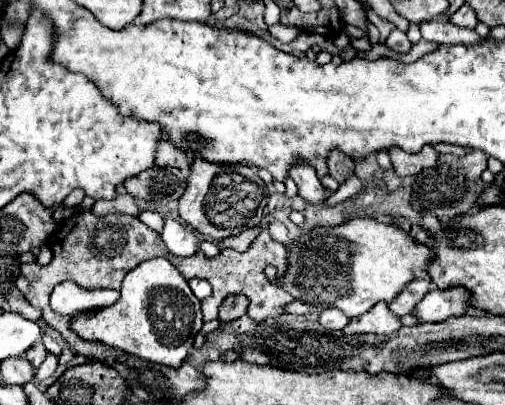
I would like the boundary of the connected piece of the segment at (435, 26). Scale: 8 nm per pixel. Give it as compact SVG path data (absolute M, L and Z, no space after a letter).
M446 19L426 21L426 23L420 25L420 31L422 31L422 37L426 41L434 41L434 43L440 43L440 45L458 45L458 43L474 45L474 43L484 41L484 37L480 37L474 29L454 27Z

